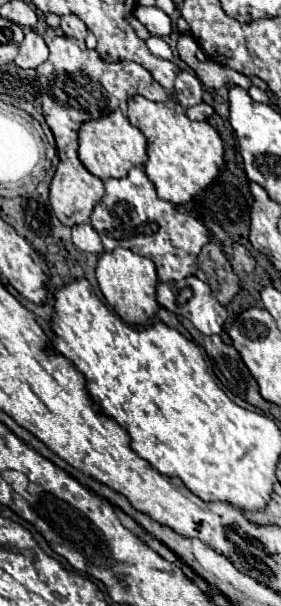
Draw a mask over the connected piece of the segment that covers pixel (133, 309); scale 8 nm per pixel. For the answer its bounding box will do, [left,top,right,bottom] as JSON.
[96,248,160,324]

